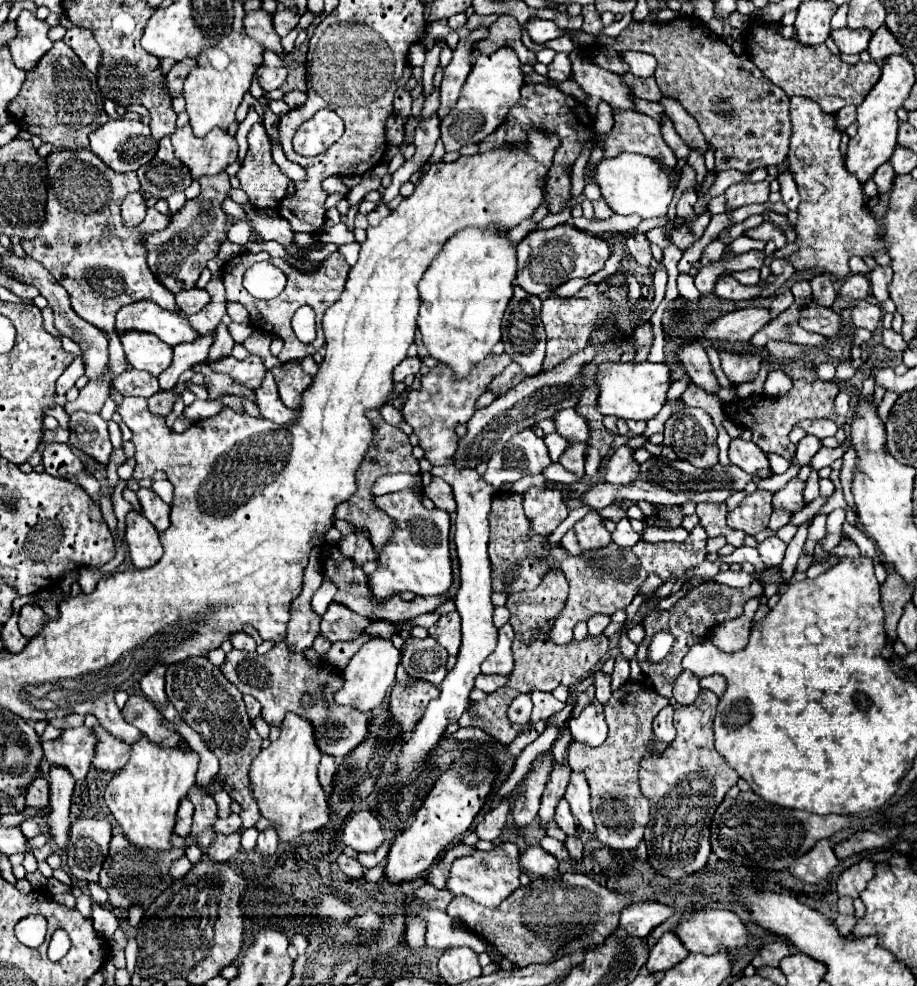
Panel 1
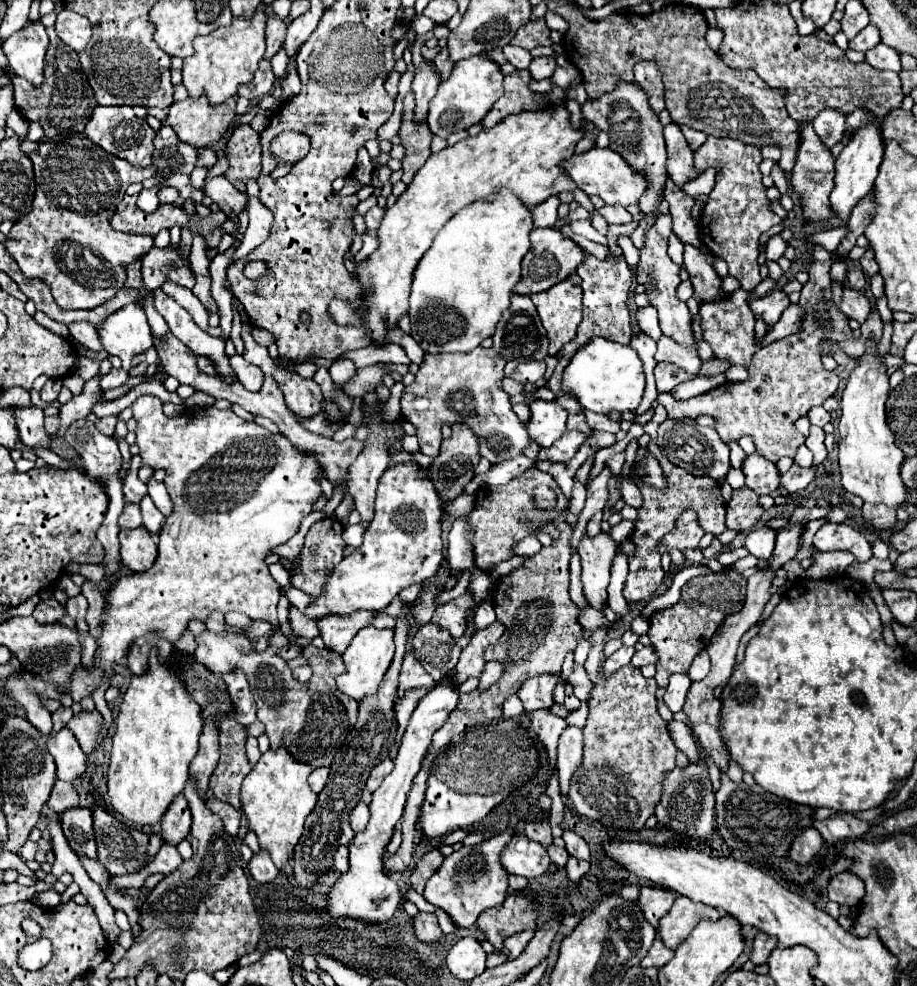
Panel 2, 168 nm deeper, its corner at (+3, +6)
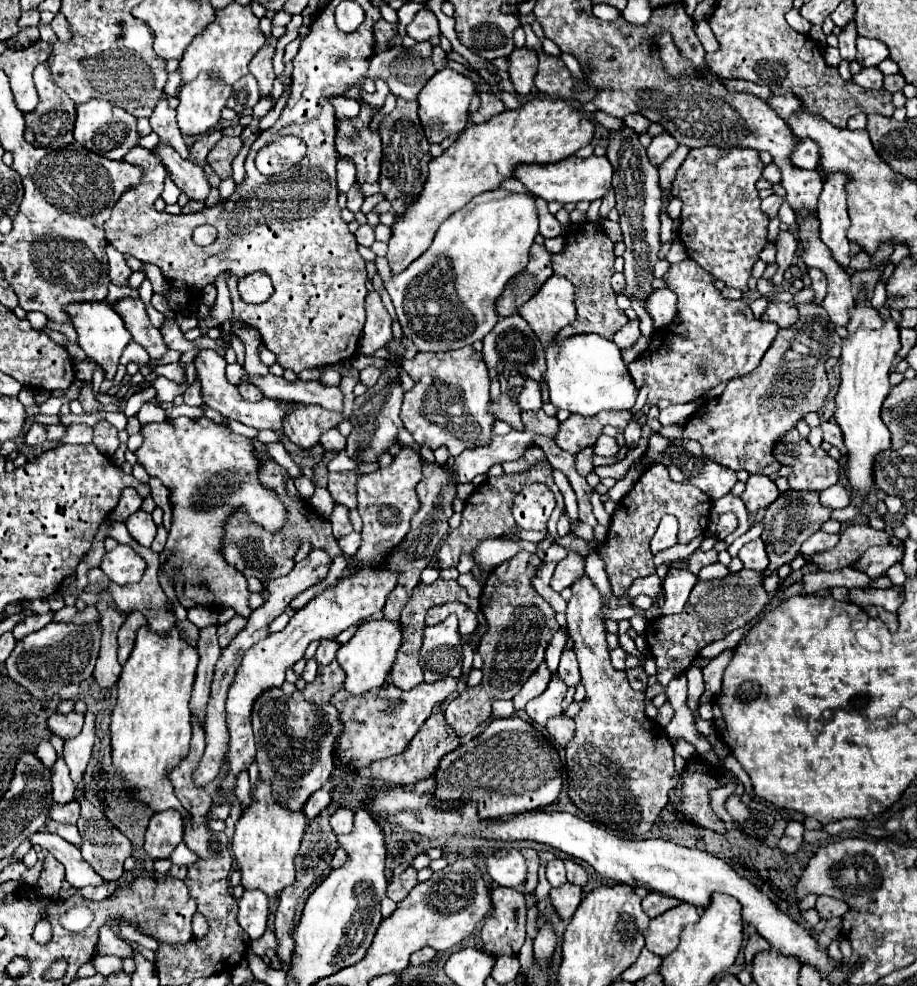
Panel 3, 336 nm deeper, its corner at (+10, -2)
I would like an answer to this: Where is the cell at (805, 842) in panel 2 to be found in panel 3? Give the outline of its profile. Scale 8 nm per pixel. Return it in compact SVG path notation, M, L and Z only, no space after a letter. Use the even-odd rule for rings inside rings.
M794 820L788 822L786 832L784 832L784 836L780 838L778 848L780 848L782 852L794 854L794 852L800 848L800 844L802 844L802 834L804 834L804 826L802 826L800 822L794 822Z

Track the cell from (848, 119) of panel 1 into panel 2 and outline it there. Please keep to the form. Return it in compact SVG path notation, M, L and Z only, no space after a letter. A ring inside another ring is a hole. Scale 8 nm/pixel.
M823 110L819 112L819 116L813 120L813 128L817 132L817 136L821 138L821 142L825 142L825 146L833 146L843 138L845 132L845 116L839 110Z

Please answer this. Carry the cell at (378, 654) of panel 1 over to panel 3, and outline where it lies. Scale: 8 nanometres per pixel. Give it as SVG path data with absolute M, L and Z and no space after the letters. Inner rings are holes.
M386 618L364 622L356 630L352 640L348 644L340 646L338 656L336 656L340 666L346 670L344 688L358 696L358 694L364 694L366 690L382 686L386 682L392 666L394 666L396 652L398 652L400 646L402 646L402 628L400 628L398 622L390 622Z

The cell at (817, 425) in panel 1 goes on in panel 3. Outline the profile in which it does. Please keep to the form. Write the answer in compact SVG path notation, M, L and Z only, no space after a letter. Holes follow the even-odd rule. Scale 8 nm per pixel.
M822 422L822 432L824 432L824 440L830 442L832 446L836 446L844 456L846 456L846 446L844 446L844 438L842 438L842 430L836 422Z

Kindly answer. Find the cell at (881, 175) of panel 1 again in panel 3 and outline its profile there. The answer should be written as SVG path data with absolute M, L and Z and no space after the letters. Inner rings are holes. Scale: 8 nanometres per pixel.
M808 270L810 278L812 278L812 290L814 290L814 304L820 304L826 296L826 278L822 278L820 270Z

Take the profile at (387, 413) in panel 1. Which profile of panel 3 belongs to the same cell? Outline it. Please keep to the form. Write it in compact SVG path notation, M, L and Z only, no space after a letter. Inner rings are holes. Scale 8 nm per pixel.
M366 366L360 372L360 382L366 384L366 386L374 386L374 382L378 380L378 376L380 376L380 370L376 366Z

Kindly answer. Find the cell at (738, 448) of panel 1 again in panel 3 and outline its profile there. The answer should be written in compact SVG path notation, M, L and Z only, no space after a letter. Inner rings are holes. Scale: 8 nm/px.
M752 474L746 482L746 490L740 496L740 500L744 502L748 512L758 512L762 508L766 508L770 502L774 502L774 498L778 498L778 488L776 484L768 478L768 476L758 476Z

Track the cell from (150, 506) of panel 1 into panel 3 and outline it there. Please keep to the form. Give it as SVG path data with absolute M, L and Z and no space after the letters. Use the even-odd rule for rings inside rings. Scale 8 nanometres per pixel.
M134 512L128 520L126 520L126 528L130 532L130 536L140 542L142 546L150 546L154 536L156 536L156 526L152 522L152 516L148 512Z

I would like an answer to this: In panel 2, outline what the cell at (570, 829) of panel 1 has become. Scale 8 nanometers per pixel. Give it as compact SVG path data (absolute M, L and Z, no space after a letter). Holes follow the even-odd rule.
M565 828L563 830L563 840L565 840L565 848L571 856L577 856L577 858L585 858L589 860L589 846L587 842L571 828Z

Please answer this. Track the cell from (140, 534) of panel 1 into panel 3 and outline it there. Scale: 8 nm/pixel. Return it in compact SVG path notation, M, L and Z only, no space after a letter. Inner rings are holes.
M116 546L114 550L104 554L100 570L112 582L124 586L124 584L134 584L134 582L142 580L142 574L146 570L146 562L130 546Z

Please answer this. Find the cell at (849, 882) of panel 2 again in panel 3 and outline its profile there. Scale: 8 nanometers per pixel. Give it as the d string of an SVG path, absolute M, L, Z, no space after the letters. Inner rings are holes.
M820 896L816 900L814 910L818 912L818 916L822 920L830 920L832 916L844 916L846 910L848 910L848 906L842 900L836 900L836 898L830 898L830 896Z

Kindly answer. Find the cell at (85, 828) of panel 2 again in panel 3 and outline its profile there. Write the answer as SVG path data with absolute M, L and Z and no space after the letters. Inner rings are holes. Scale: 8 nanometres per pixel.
M48 820L46 830L48 830L48 832L52 832L52 834L62 836L64 840L68 840L68 842L70 842L70 844L74 844L74 846L80 846L80 834L78 834L78 828L76 828L74 824L60 824L60 822Z

